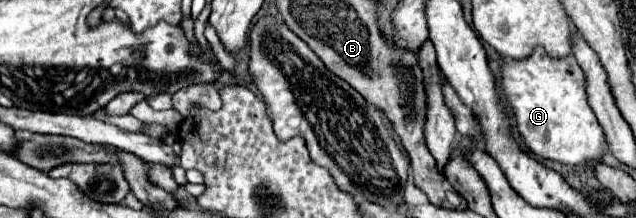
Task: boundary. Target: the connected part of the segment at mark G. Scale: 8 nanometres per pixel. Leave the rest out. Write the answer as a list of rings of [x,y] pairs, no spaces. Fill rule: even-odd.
[[[536,46],[532,56],[516,62],[506,60],[502,64],[500,90],[508,102],[518,134],[536,156],[562,164],[594,164],[604,156],[606,138],[588,106],[584,72],[574,56],[552,58],[542,46]]]

